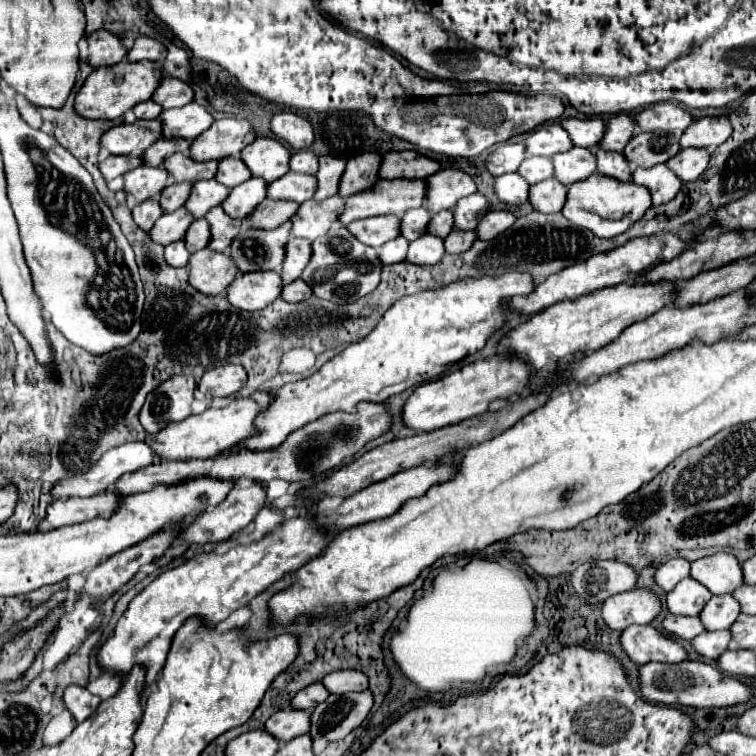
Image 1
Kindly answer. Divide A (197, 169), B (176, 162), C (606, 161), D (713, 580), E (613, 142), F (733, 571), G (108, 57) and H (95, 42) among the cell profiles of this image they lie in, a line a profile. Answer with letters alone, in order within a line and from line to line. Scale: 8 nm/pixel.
A B
C
D F
E
G H

